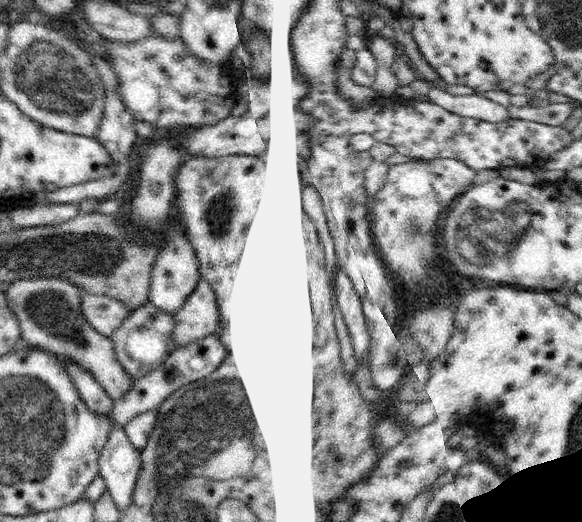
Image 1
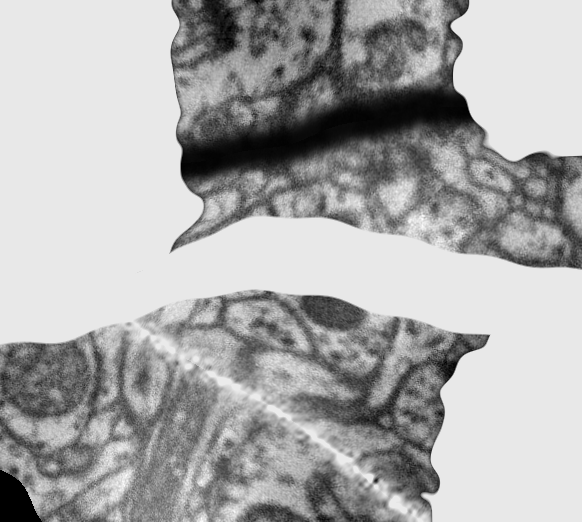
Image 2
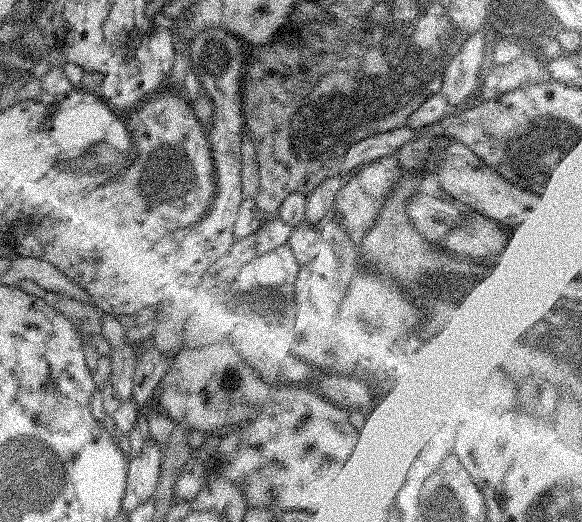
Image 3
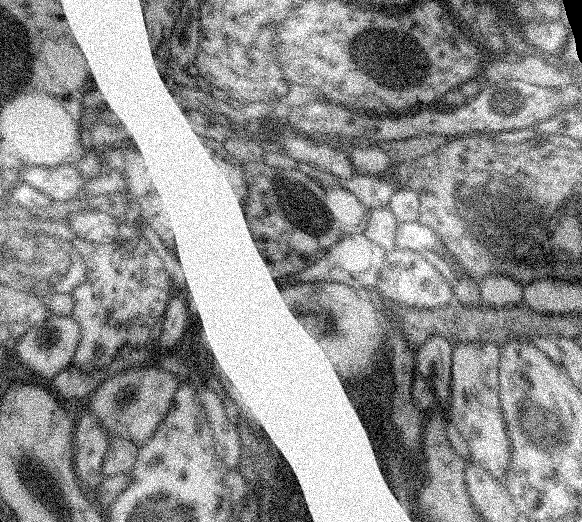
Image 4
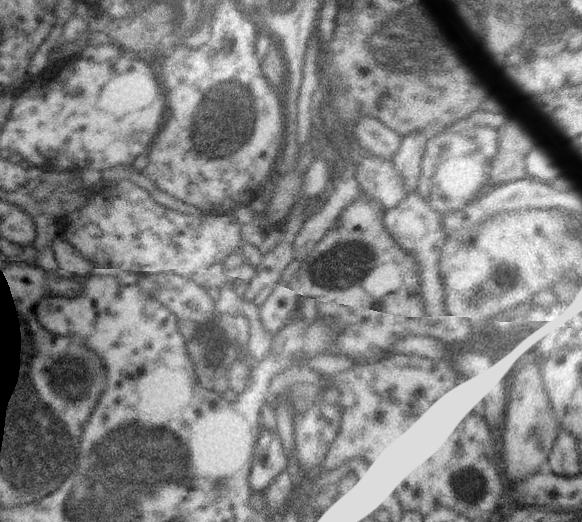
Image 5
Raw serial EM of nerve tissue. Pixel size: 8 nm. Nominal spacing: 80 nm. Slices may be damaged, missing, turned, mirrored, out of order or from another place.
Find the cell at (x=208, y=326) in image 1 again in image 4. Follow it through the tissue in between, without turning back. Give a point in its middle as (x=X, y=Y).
(x=381, y=231)

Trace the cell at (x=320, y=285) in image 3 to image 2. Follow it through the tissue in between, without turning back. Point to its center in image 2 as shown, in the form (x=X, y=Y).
(x=261, y=321)

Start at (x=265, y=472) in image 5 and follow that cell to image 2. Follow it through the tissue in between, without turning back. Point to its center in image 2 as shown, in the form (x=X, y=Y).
(x=528, y=240)

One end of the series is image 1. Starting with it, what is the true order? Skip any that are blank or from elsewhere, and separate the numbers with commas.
1, 2, 3, 4, 5

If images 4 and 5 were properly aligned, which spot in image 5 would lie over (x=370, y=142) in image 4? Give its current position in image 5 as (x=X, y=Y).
(x=300, y=161)

